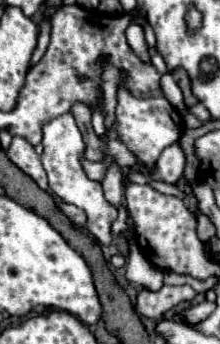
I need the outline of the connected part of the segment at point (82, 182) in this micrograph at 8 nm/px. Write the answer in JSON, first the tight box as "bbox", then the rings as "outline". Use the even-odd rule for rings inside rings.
{"bbox":[42,113,118,245],"outline":[[[64,113],[64,115],[58,115],[54,119],[50,119],[48,123],[42,125],[42,133],[44,133],[44,139],[42,139],[42,145],[44,145],[44,151],[42,151],[42,165],[48,173],[48,185],[50,185],[50,191],[62,199],[64,203],[68,205],[76,205],[78,209],[82,209],[86,213],[86,229],[102,243],[102,245],[110,245],[112,243],[112,231],[110,231],[110,225],[116,221],[116,215],[118,211],[112,209],[112,205],[104,199],[104,193],[102,193],[102,185],[98,181],[92,181],[88,179],[84,167],[82,167],[82,157],[84,157],[84,151],[86,151],[86,143],[82,139],[82,133],[72,117],[72,113]]]}

